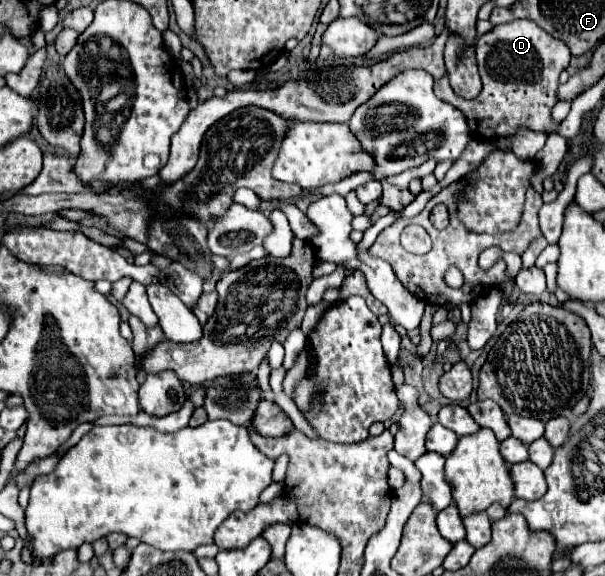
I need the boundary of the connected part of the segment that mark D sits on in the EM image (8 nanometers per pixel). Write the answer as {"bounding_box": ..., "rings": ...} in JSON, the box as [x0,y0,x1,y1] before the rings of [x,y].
{"bounding_box":[435,19,571,139],"rings":[[[517,19],[497,25],[477,39],[477,65],[483,89],[475,99],[459,97],[449,83],[447,72],[435,82],[435,95],[465,113],[475,139],[495,139],[515,133],[519,127],[555,133],[561,123],[553,121],[551,111],[557,103],[559,73],[567,69],[569,59],[571,51],[561,39],[555,39],[529,19]]]}

